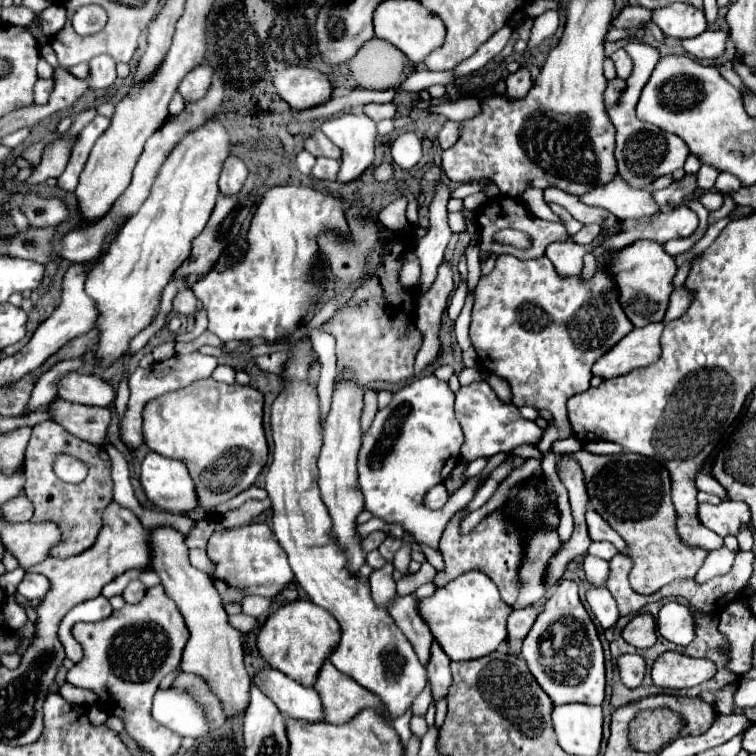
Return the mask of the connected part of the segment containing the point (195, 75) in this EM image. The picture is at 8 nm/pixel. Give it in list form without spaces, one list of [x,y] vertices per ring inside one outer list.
[[[199,65],[195,67],[179,85],[179,93],[185,99],[185,103],[193,103],[199,101],[207,95],[209,87],[211,87],[211,77],[213,71],[209,65]]]

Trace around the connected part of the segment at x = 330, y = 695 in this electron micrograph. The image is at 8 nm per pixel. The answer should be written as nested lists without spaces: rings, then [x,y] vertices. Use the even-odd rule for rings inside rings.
[[[325,661],[317,673],[313,689],[323,703],[323,719],[329,723],[345,723],[365,707],[379,707],[379,699],[359,687],[351,677],[339,673],[329,661]]]

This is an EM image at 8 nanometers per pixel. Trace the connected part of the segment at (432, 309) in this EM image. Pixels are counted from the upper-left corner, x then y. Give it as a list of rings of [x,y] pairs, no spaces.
[[[449,263],[439,265],[439,273],[435,283],[431,285],[429,291],[423,293],[423,297],[417,303],[417,329],[423,333],[423,347],[417,353],[414,363],[415,375],[421,375],[425,367],[437,357],[441,341],[439,341],[439,331],[441,331],[441,317],[447,309],[447,301],[451,291],[455,289],[453,281],[453,271]]]

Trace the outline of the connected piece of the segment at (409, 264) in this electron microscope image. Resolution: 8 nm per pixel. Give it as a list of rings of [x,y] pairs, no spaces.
[[[407,253],[405,261],[403,261],[403,271],[399,273],[399,281],[405,287],[417,287],[419,285],[419,277],[421,277],[421,269],[419,269],[417,257],[415,257],[415,253]]]

